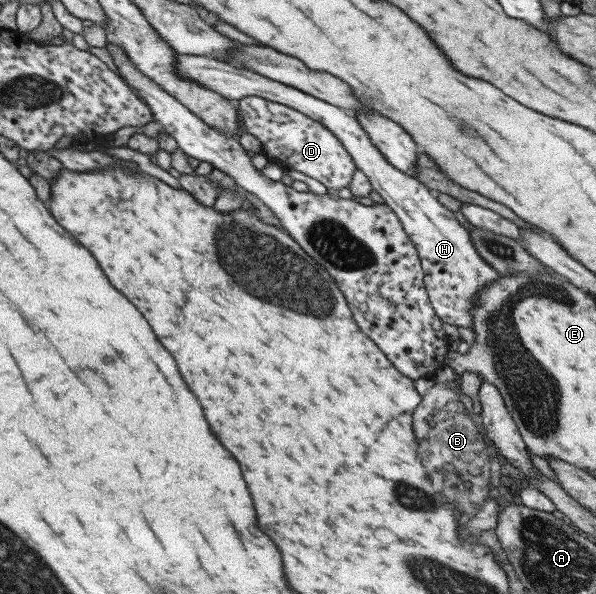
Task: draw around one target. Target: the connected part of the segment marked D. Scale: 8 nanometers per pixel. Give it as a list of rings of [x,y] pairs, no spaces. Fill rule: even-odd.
[[[247,95],[234,102],[245,127],[261,143],[263,155],[282,170],[295,170],[315,179],[332,192],[348,188],[356,167],[335,135],[320,122],[283,103]]]

